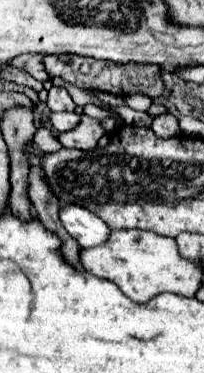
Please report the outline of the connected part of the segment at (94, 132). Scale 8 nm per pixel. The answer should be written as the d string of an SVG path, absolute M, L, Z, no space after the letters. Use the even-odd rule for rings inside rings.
M83 115L81 123L65 133L59 133L57 139L65 149L81 149L81 151L91 151L97 147L97 141L105 135L97 119L91 119Z

